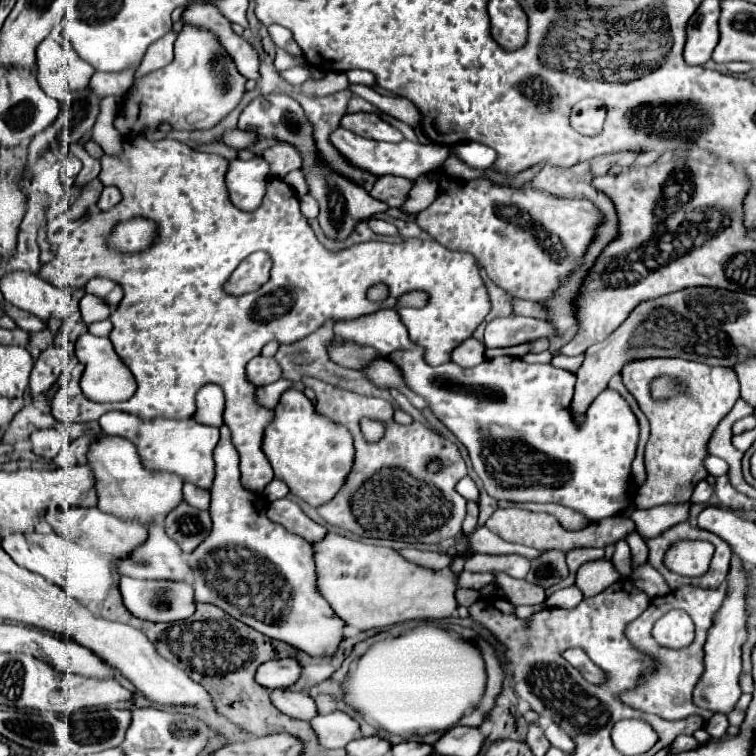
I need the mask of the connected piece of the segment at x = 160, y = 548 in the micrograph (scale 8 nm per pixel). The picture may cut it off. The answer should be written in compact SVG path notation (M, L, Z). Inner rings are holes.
M159 521L151 523L149 537L143 547L137 547L131 557L117 559L115 567L119 575L135 579L175 579L183 581L191 575L191 567L185 563L185 555L179 545L167 537Z

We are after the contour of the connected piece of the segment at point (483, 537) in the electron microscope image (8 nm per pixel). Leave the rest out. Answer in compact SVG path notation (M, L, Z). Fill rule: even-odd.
M479 527L469 537L469 545L475 549L475 553L497 553L497 555L499 553L517 553L517 555L523 555L523 557L537 557L537 555L541 555L541 551L537 551L537 549L503 541L495 533L487 531L487 527Z

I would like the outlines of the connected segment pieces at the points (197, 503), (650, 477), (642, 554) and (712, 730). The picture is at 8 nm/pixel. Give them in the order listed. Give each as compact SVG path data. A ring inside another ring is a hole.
M185 483L183 485L183 501L197 509L209 509L209 491L193 487L191 483Z
M651 358L629 362L622 369L621 376L627 391L635 397L651 423L651 437L645 449L647 483L639 487L635 505L655 507L669 501L691 499L691 485L695 487L709 475L703 465L703 459L709 455L707 443L715 427L740 398L736 372L729 367L711 367L681 358ZM657 375L673 375L681 379L685 391L665 401L653 401L649 395L649 383Z
M631 533L627 537L627 543L631 547L631 563L633 563L633 567L643 565L647 561L647 545L641 539L641 535L639 533Z
M715 714L706 722L705 730L711 737L719 739L726 735L726 731L729 726L726 715Z

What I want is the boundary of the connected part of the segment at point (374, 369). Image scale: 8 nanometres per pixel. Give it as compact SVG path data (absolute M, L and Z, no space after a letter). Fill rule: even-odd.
M379 359L379 361L371 363L371 365L365 369L365 373L367 373L367 377L369 377L375 385L379 385L379 387L387 387L387 389L395 387L395 389L399 389L417 409L425 409L425 407L427 407L427 401L409 389L409 385L405 383L403 371L401 371L393 361L389 361L389 359Z

